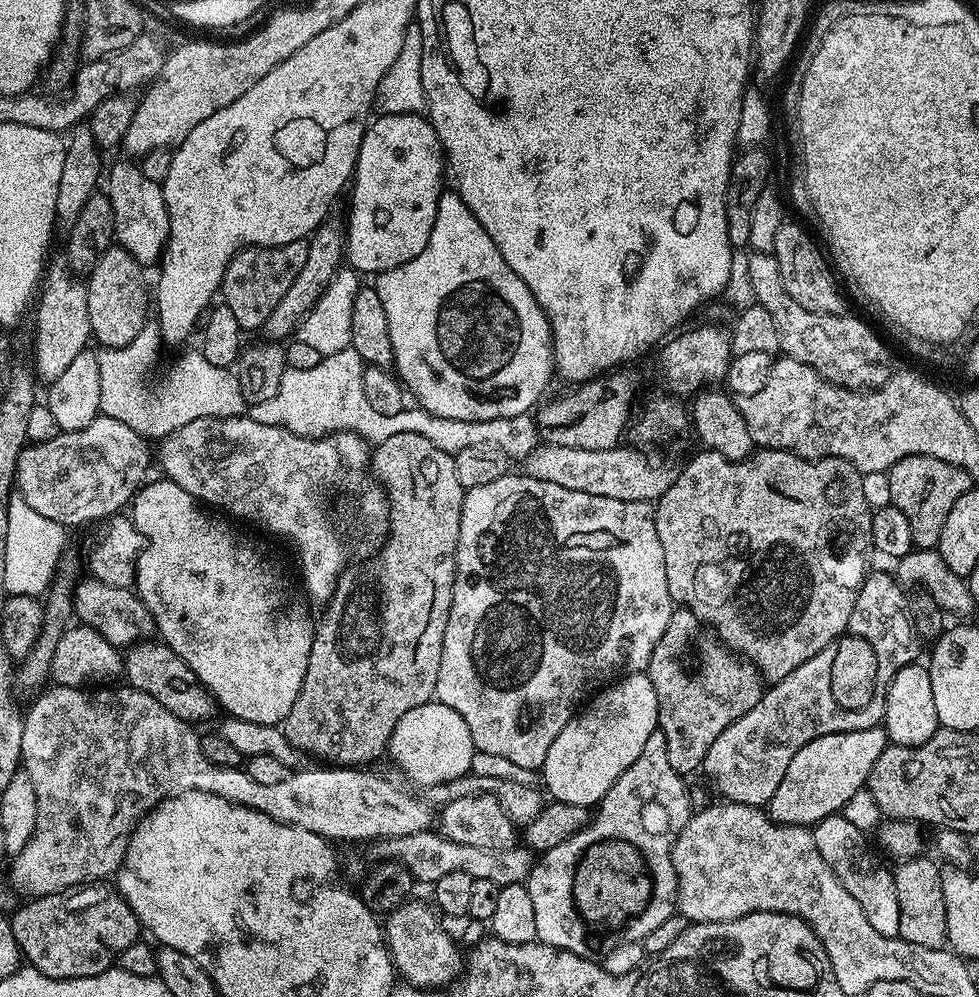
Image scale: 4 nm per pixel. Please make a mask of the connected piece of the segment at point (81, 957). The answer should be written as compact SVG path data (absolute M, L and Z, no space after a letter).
M100 882L37 896L24 903L10 916L20 955L31 967L55 980L86 978L108 971L122 950L134 946L142 936L140 919L134 910L130 910L115 887Z

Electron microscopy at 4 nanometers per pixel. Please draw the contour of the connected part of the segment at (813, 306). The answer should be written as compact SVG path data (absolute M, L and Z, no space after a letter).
M786 222L780 227L771 250L777 258L778 268L782 274L782 286L786 294L790 294L794 302L798 302L798 306L811 312L843 316L846 308L844 308L844 296L840 293L839 286L836 285L837 273L822 248L821 252L819 246L812 241L811 234L802 225L792 224L792 222Z

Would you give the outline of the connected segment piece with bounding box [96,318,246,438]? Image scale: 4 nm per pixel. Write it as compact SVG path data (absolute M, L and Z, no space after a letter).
M149 318L138 330L138 338L122 348L97 351L99 372L99 406L103 416L126 422L130 430L145 438L163 438L174 430L207 416L243 416L246 401L235 371L206 362L203 351L184 352L172 364L172 369L160 380L157 388L148 392L146 376L152 359L162 349L159 323Z

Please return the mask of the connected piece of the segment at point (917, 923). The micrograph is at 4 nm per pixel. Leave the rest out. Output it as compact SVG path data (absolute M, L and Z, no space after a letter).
M921 854L910 860L901 860L895 865L892 877L894 890L898 890L899 939L914 946L943 948L948 943L946 934L946 898L942 898L941 865L927 860Z

